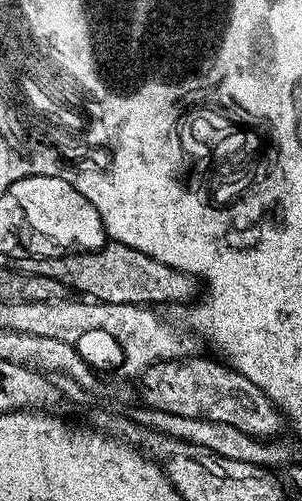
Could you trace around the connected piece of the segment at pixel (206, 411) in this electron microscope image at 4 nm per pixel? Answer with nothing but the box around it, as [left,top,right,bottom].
[139,356,283,439]

